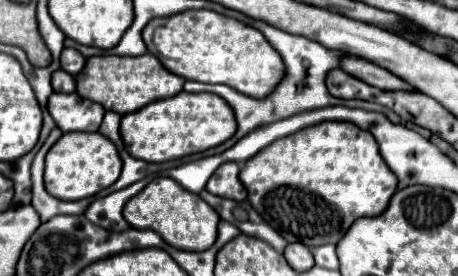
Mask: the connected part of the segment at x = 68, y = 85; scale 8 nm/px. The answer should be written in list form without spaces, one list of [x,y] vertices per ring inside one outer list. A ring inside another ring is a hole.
[[[59,69],[59,71],[53,73],[51,85],[53,85],[53,91],[59,91],[59,93],[73,93],[73,91],[75,91],[75,77],[71,77],[69,73],[65,73],[65,71]]]

